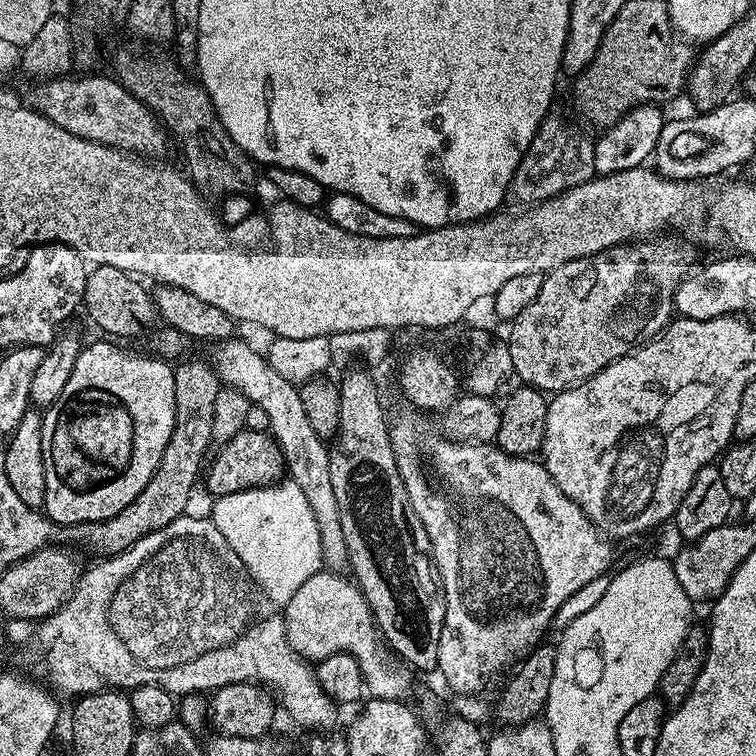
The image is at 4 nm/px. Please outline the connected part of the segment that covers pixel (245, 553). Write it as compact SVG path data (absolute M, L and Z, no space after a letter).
M290 478L262 488L251 488L234 494L215 497L211 501L210 519L214 526L230 542L230 550L242 558L246 570L254 578L254 582L278 606L286 605L298 591L298 586L306 582L315 572L321 571L322 542L318 538L318 522L314 522L314 510L310 510L310 502L306 502L306 494L302 494L302 486L298 486Z

